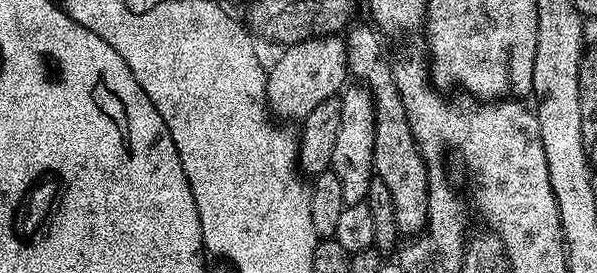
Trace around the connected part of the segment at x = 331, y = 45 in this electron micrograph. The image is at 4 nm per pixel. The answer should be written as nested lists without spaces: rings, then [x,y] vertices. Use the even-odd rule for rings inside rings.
[[[326,34],[324,38],[311,38],[308,40],[304,40],[300,43],[290,44],[285,50],[287,50],[276,62],[276,64],[271,66],[269,72],[267,73],[266,80],[266,99],[267,105],[270,110],[278,117],[278,115],[284,118],[296,118],[296,120],[303,120],[306,118],[308,114],[312,112],[316,108],[316,106],[320,105],[321,102],[326,101],[329,97],[337,95],[344,87],[348,80],[349,68],[347,66],[347,48],[345,39],[338,34]]]

